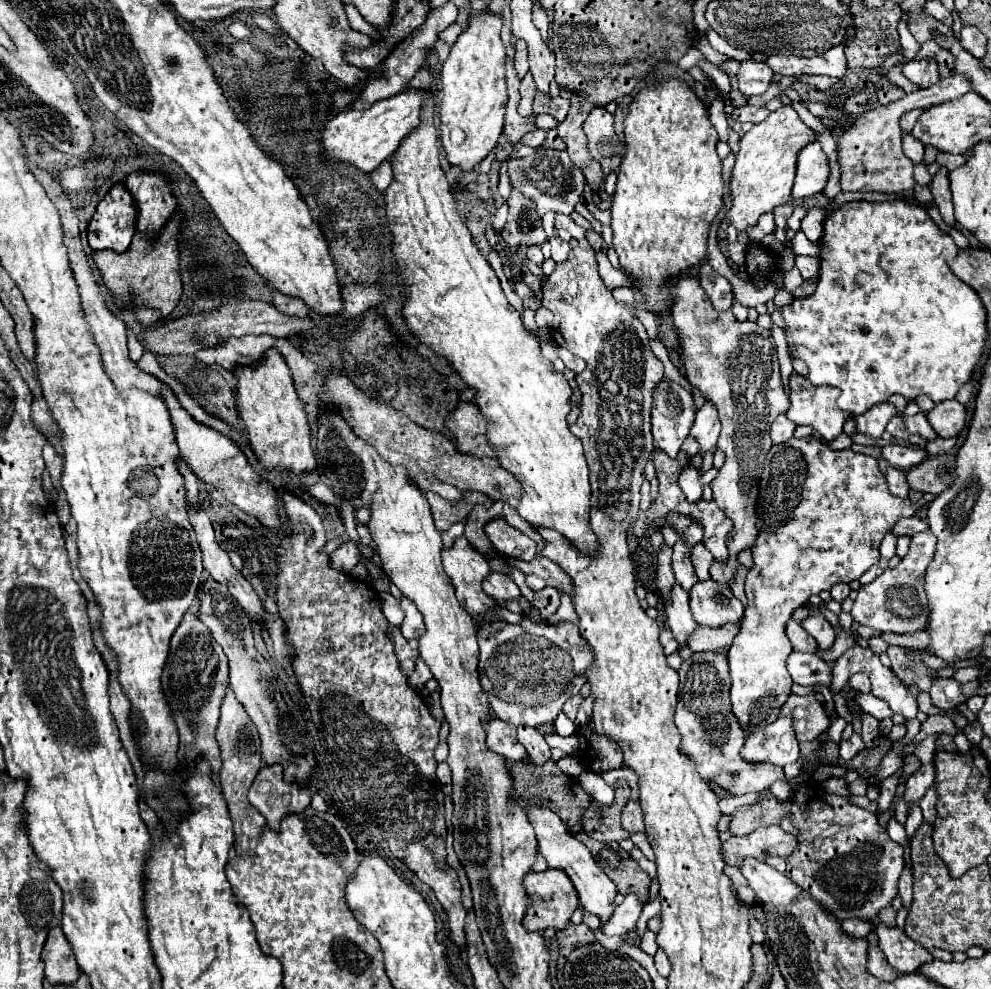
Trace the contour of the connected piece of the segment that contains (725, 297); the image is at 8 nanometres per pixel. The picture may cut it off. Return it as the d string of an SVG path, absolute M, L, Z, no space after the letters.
M705 263L701 267L699 281L701 281L701 287L705 287L705 291L707 291L707 295L713 301L717 311L731 309L731 303L733 303L731 283L725 277L721 277L709 263Z

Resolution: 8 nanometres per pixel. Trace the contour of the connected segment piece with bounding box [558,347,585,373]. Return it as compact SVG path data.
M560 347L558 357L565 363L565 367L571 369L573 373L581 373L581 371L585 369L585 361L579 359L579 357L575 357L573 353L569 353L569 351L563 349L563 347Z

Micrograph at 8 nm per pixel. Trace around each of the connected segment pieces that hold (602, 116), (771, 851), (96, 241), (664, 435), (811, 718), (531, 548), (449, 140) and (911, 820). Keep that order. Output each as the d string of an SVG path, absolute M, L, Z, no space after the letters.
M595 107L585 119L583 131L589 141L589 153L601 163L603 177L607 179L609 173L619 169L625 155L625 147L613 129L613 115L605 107Z
M761 827L745 837L731 837L723 843L723 859L727 865L737 865L745 857L755 857L765 861L767 857L787 857L797 847L797 841L791 833L785 833L781 827Z
M117 183L105 199L99 203L91 223L89 223L89 245L91 249L111 249L123 253L129 249L131 239L137 231L137 207L133 207L133 197L125 191L125 183Z
M663 379L653 393L651 433L655 447L665 451L673 459L673 455L679 453L681 443L689 435L693 419L693 397L679 383Z
M789 695L789 699L781 707L781 713L793 717L793 729L799 741L815 741L831 725L827 713L823 711L823 705L815 695Z
M491 519L483 529L489 541L493 543L495 551L499 553L523 561L531 561L537 553L537 543L529 539L525 533L521 533L519 529L511 527L505 519Z
M489 11L469 19L469 27L451 47L441 67L441 105L439 105L439 139L449 165L471 171L497 145L503 131L507 105L505 87L505 47L499 37L501 19Z
M911 803L909 807L909 817L907 817L907 823L905 823L905 829L907 829L907 835L911 837L915 833L915 829L923 823L923 815L921 815L921 807L919 803Z

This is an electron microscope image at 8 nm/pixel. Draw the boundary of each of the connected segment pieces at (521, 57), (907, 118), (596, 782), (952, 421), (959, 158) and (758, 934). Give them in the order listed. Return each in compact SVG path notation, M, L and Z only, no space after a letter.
M517 41L517 43L515 43L515 49L517 49L517 53L515 53L515 71L517 71L517 77L519 77L519 79L523 79L523 77L525 77L525 73L529 71L527 47L525 47L525 43Z
M921 109L907 111L907 113L901 117L901 129L903 129L905 133L911 133L911 129L913 129L913 125L915 125L915 121L917 121L919 115L921 115Z
M585 770L585 773L581 773L581 777L579 777L579 783L593 799L597 799L605 805L613 803L613 789L603 781L603 777L599 773Z
M941 401L935 405L935 409L931 413L927 413L927 419L931 423L931 427L937 431L939 437L947 439L947 437L955 437L963 431L965 427L965 419L967 419L967 409L955 401Z
M971 151L959 153L959 155L953 155L953 153L937 153L937 165L939 167L945 167L947 171L953 171L953 169L961 167L969 159L969 155L971 155Z
M753 917L751 923L749 923L749 935L751 935L753 943L763 943L763 941L765 941L765 931L763 931L761 923L759 923L755 917Z

